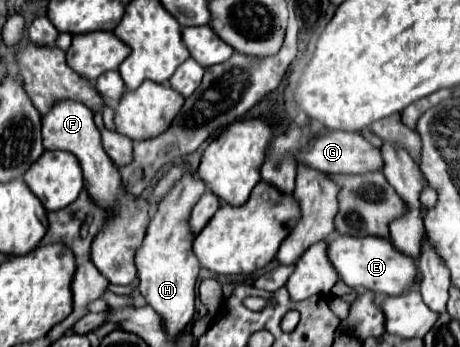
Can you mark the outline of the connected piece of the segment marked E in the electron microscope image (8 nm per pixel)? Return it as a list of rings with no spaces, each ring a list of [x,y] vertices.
[[[339,235],[329,241],[327,245],[327,257],[337,271],[339,279],[357,289],[365,287],[375,293],[385,293],[385,295],[401,295],[411,287],[411,283],[417,277],[417,265],[411,261],[407,255],[401,255],[395,251],[389,239],[379,239],[373,235],[367,237],[355,237],[355,235]]]

